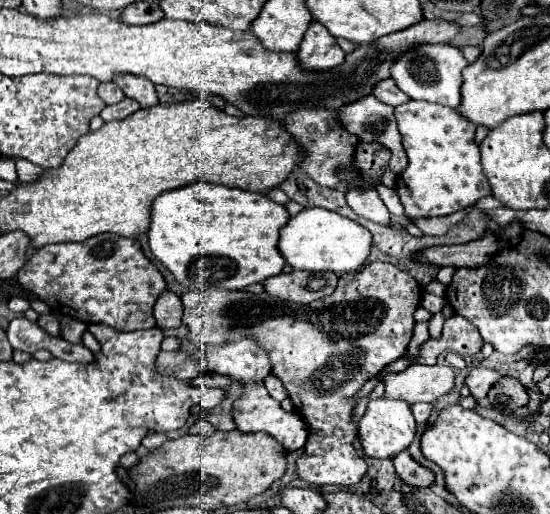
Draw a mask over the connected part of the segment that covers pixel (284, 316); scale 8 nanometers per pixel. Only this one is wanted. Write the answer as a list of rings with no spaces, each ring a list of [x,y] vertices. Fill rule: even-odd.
[[[384,262],[366,264],[360,272],[344,274],[338,278],[338,286],[334,294],[322,300],[316,308],[312,304],[298,306],[294,302],[284,302],[272,298],[270,294],[252,294],[246,290],[224,290],[218,286],[210,286],[206,290],[186,292],[182,294],[184,302],[184,324],[188,326],[188,338],[198,346],[220,346],[244,336],[254,336],[266,348],[272,360],[272,374],[278,376],[294,402],[294,408],[302,416],[308,426],[308,442],[306,452],[298,460],[298,476],[314,486],[336,484],[336,486],[354,486],[362,480],[366,472],[366,462],[354,448],[356,426],[350,422],[350,414],[338,414],[338,400],[346,400],[354,396],[366,380],[378,376],[388,364],[402,358],[408,350],[408,342],[414,334],[414,312],[418,308],[418,298],[422,290],[420,284],[400,268]],[[306,312],[316,312],[318,322],[312,322]]]

